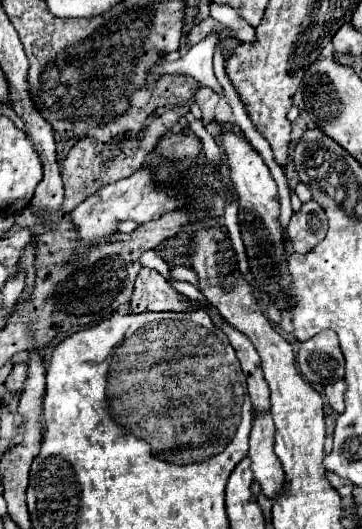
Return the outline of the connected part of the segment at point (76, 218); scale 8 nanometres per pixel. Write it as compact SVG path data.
M136 170L132 176L108 184L88 196L78 208L70 212L70 220L76 228L76 242L80 244L100 244L102 240L112 240L112 236L118 232L118 224L124 220L134 220L136 224L146 224L148 220L160 218L164 212L176 210L182 206L182 200L176 200L174 194L168 194L166 190L156 190L156 184L152 180L150 170Z

